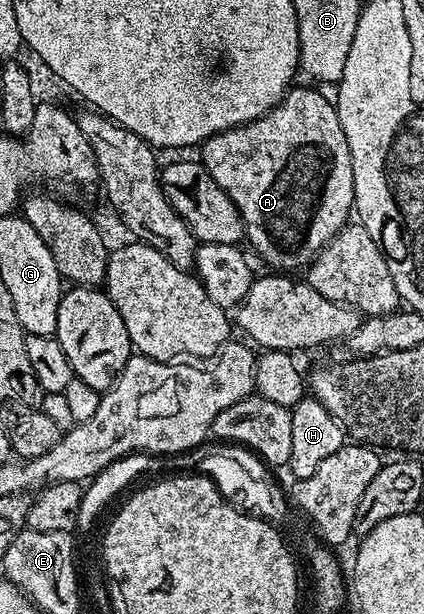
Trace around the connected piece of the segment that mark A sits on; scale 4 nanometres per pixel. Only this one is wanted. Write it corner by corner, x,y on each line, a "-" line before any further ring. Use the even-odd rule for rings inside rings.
293,87
270,113
208,137
199,146
199,160
235,203
245,224
245,241
277,271
304,270
309,262
350,220
354,212
353,172
347,135
339,123
336,104
313,89

